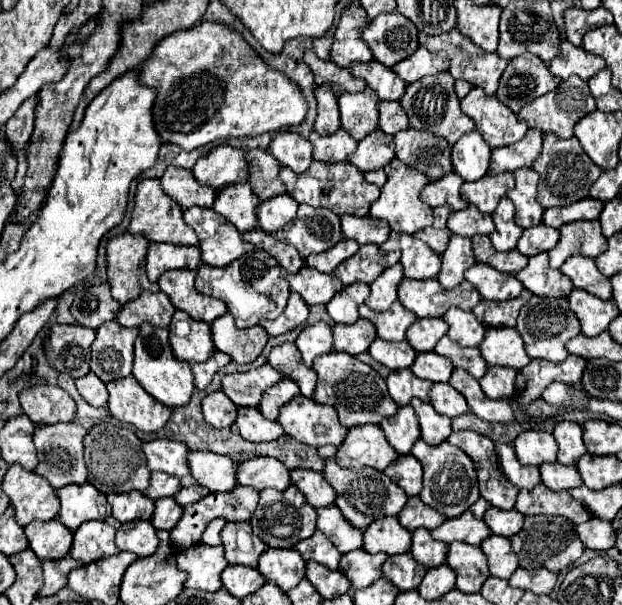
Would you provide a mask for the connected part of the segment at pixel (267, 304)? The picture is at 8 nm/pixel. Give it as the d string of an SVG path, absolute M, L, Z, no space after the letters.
M255 249L249 255L243 255L229 263L229 267L209 267L201 265L197 269L197 279L195 279L195 289L203 295L221 299L229 313L235 317L235 325L239 329L247 329L257 325L263 317L275 319L277 315L283 313L287 299L289 299L289 283L281 275L279 263L263 249Z

